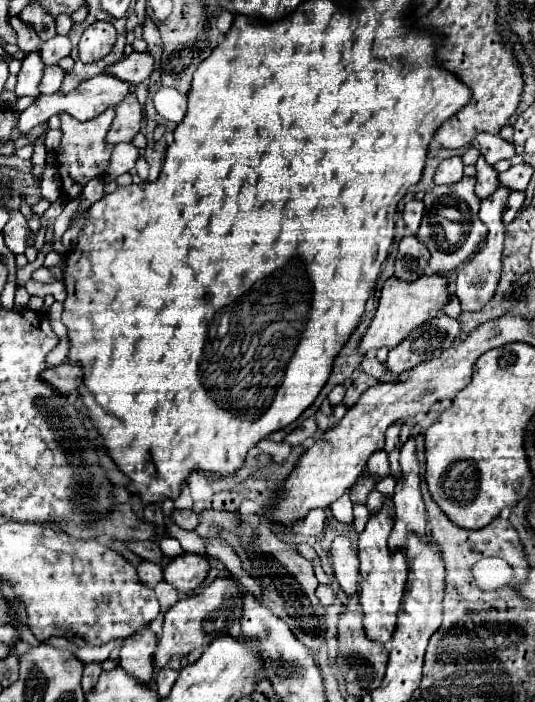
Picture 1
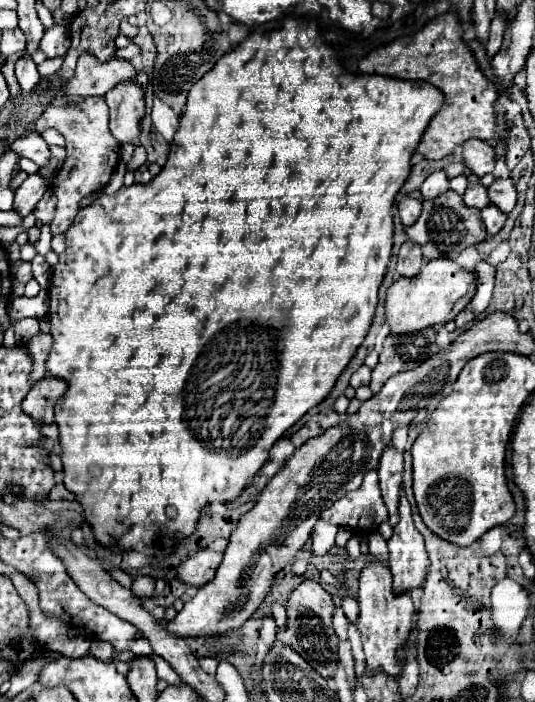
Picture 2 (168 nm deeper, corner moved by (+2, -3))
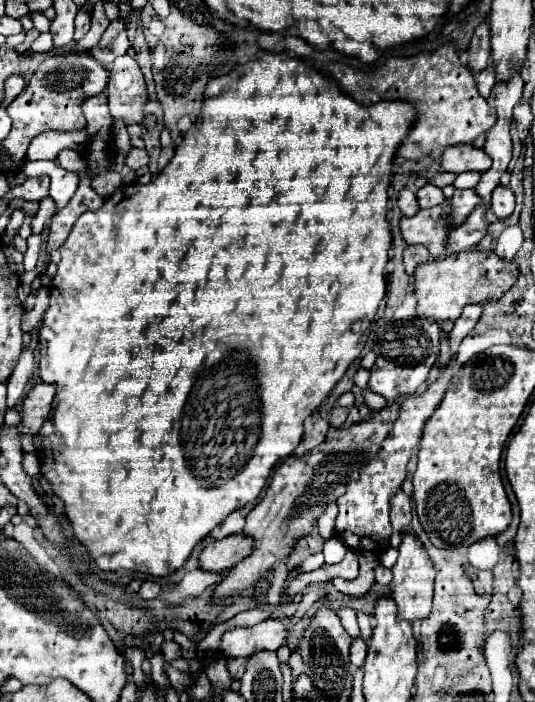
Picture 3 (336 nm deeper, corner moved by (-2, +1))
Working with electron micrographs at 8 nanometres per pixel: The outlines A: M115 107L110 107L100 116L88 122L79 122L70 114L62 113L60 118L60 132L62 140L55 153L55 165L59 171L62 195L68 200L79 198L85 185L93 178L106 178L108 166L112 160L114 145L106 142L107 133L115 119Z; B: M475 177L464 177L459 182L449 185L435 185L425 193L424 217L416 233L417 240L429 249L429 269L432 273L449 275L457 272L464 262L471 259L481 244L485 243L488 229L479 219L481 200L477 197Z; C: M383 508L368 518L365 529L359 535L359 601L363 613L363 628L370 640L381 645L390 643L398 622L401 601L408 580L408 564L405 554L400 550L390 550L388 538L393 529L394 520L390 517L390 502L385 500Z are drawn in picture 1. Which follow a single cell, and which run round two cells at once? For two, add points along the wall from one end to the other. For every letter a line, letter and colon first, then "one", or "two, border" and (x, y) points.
A: one
B: one
C: one

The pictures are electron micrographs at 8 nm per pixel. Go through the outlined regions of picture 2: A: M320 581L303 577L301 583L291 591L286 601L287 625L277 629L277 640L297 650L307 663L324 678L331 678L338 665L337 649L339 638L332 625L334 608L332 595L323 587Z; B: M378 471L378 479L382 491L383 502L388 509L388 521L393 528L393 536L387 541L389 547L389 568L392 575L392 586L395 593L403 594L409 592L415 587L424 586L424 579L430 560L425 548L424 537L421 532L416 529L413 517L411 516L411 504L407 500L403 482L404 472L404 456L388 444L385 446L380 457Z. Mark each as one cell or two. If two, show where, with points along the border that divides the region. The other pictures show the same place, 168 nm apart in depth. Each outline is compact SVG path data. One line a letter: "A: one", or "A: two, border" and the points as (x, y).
A: one
B: two, border (402, 484), (399, 488), (398, 520), (394, 527)

